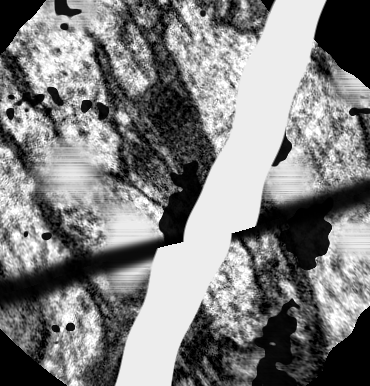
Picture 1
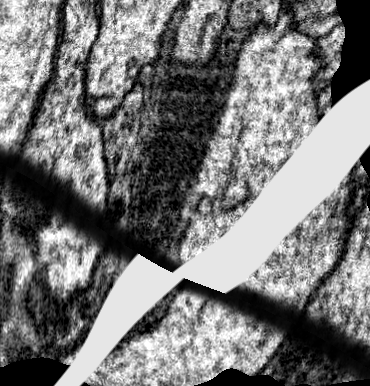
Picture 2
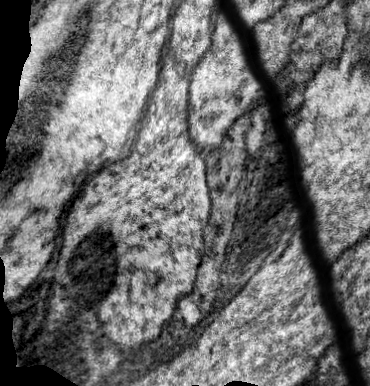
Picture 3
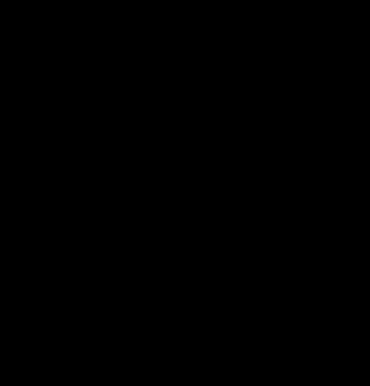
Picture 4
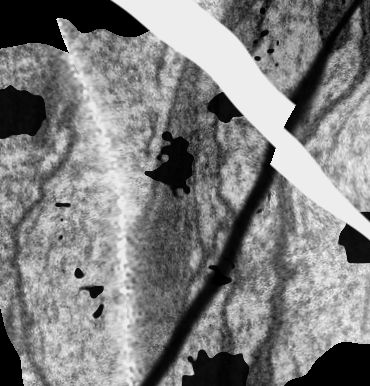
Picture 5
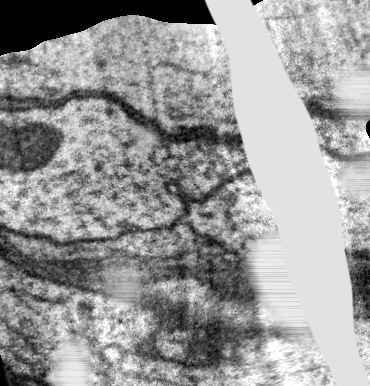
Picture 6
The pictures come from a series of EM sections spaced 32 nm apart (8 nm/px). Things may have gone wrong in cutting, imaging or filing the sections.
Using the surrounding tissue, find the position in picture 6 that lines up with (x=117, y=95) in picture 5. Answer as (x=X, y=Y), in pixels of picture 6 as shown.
(x=69, y=339)

